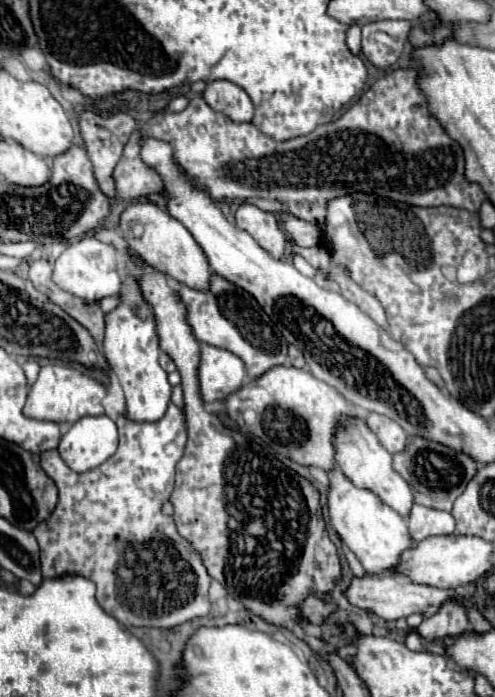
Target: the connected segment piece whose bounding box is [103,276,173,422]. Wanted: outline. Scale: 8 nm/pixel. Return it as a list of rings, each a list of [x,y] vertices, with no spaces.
[[[129,276],[123,278],[121,298],[123,298],[123,306],[115,308],[105,316],[105,322],[107,322],[105,342],[103,342],[105,358],[121,382],[121,388],[127,400],[125,416],[137,422],[157,422],[167,412],[173,386],[167,380],[167,372],[159,366],[161,350],[159,350],[157,332],[155,332],[155,322],[153,322],[149,304],[145,304],[139,292],[139,286]]]

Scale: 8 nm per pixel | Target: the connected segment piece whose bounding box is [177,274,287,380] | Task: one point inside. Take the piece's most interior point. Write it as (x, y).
(227, 317)

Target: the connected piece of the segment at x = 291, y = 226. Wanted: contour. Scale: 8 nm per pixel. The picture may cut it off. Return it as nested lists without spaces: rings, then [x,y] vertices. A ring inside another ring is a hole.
[[[283,214],[283,228],[293,236],[297,246],[315,246],[315,224],[299,220],[293,214]]]

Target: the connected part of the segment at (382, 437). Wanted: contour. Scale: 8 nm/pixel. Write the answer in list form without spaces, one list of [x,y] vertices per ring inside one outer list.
[[[369,414],[367,426],[375,432],[375,436],[379,438],[379,442],[389,454],[397,454],[405,450],[407,434],[395,420],[389,420],[387,416],[381,416],[381,414]]]

